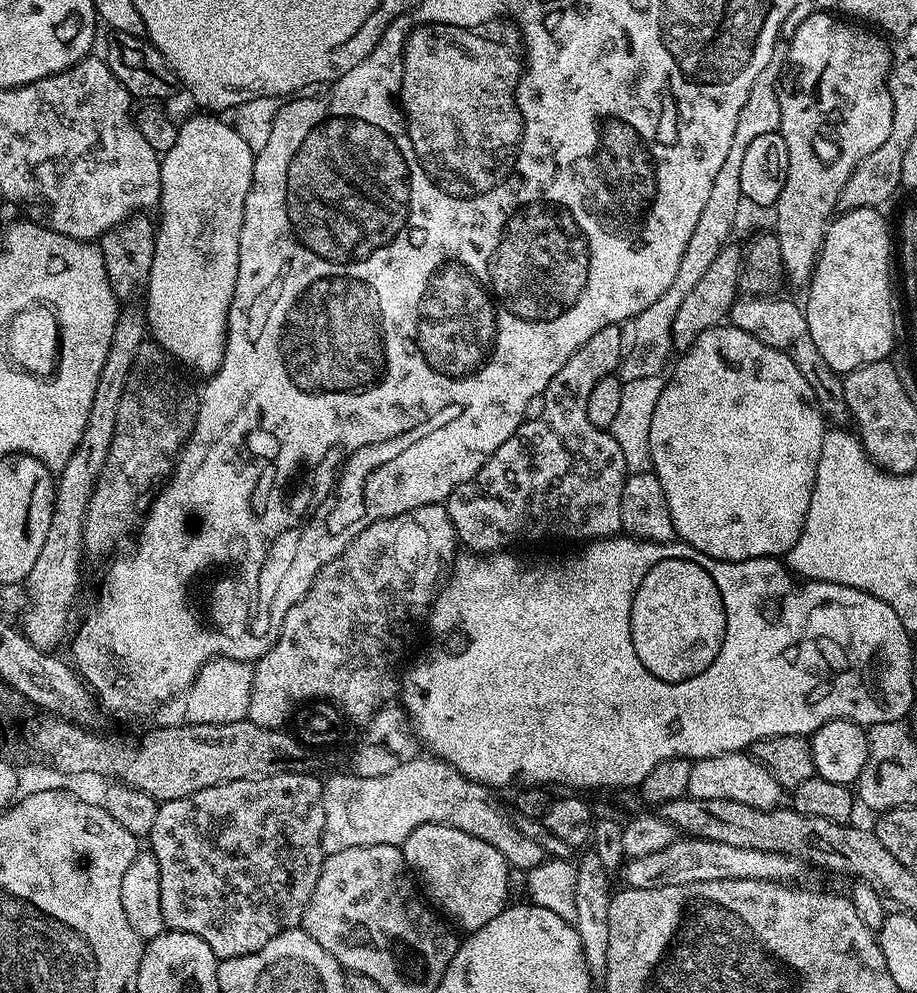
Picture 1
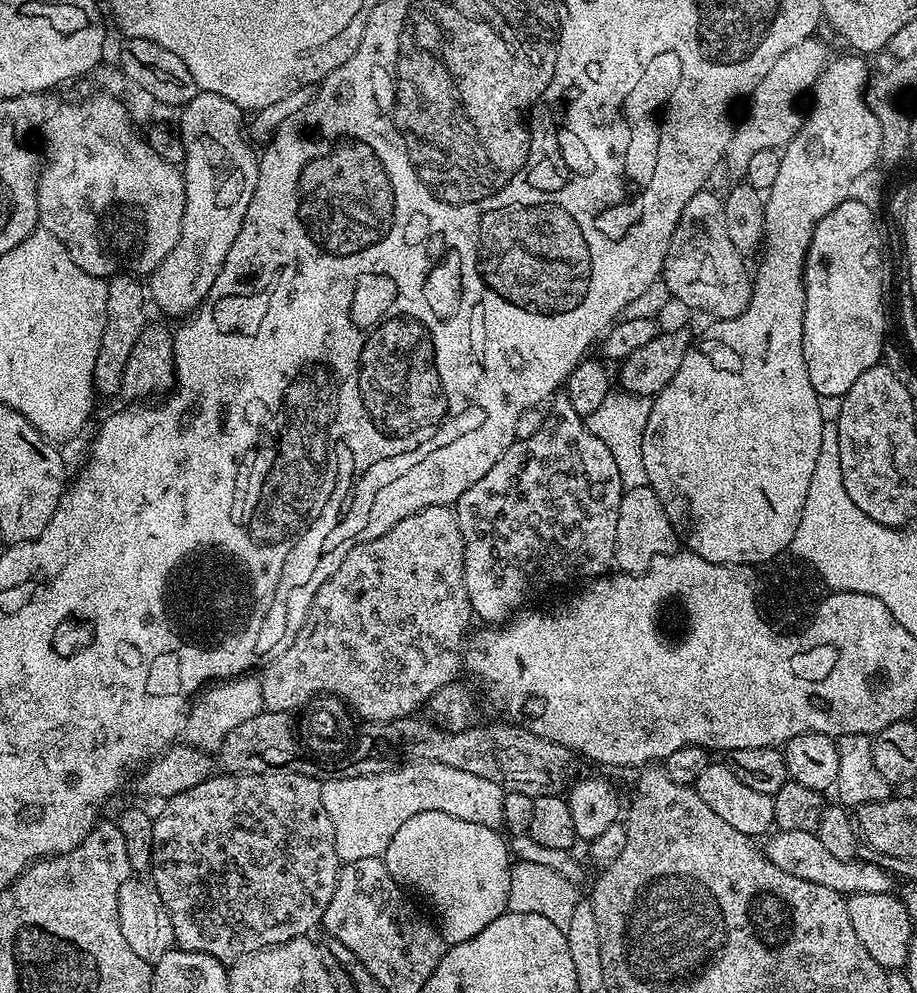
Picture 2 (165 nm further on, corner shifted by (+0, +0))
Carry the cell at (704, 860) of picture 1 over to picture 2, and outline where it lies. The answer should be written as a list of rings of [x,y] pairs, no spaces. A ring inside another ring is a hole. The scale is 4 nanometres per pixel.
[[[779,830],[773,831],[767,837],[768,845],[763,845],[762,851],[765,856],[778,866],[778,870],[786,870],[786,874],[794,874],[794,878],[806,878],[806,882],[815,882],[817,886],[826,886],[830,890],[853,896],[854,894],[886,894],[892,892],[893,873],[880,864],[875,864],[867,858],[855,860],[843,860],[834,858],[822,846],[822,842],[816,837],[815,832],[806,830]]]

